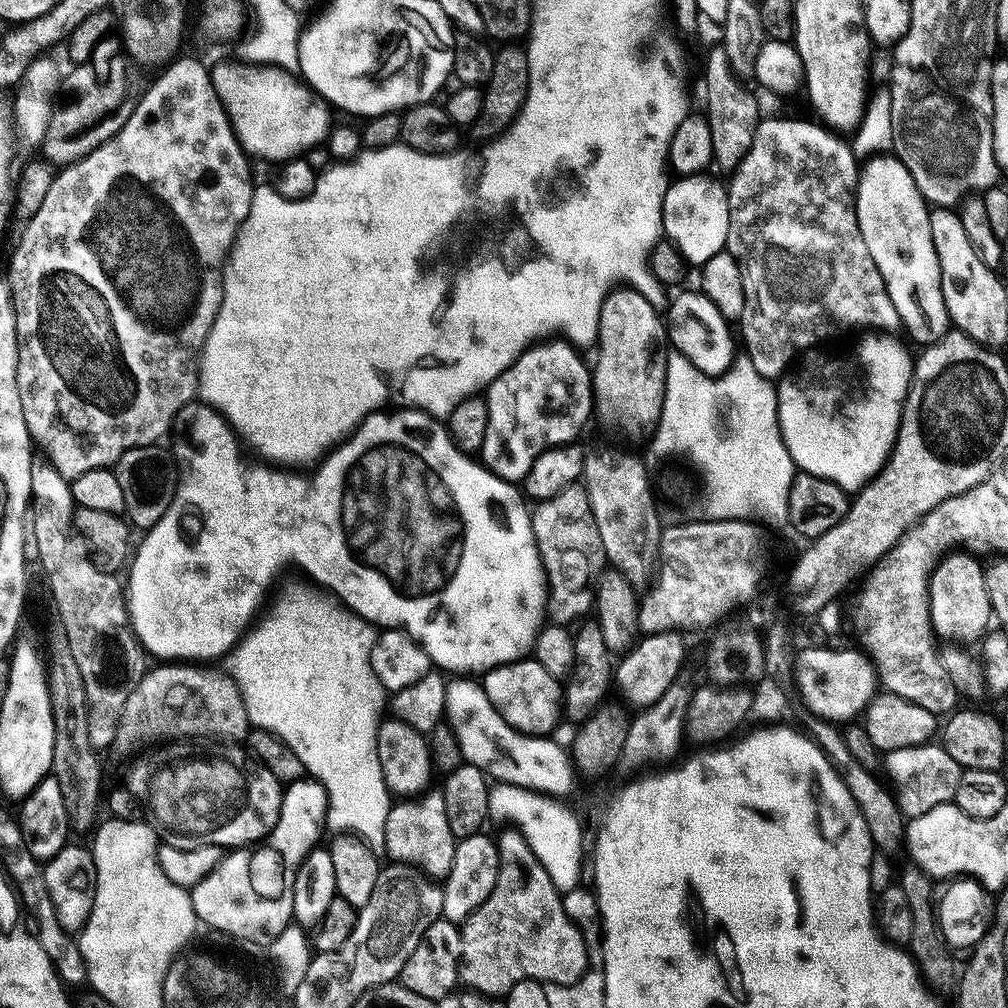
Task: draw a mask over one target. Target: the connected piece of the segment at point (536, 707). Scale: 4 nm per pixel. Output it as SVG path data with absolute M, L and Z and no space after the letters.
M521 658L512 664L503 664L497 668L492 668L489 672L483 673L482 687L486 698L490 698L492 709L502 717L512 729L524 733L526 736L547 737L548 732L556 728L556 722L562 712L562 684L557 677L550 674L550 670L545 670L534 658Z

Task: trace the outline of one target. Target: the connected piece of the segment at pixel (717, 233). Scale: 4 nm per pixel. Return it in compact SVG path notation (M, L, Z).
M693 174L677 179L677 184L669 183L664 190L662 206L663 235L667 243L689 265L692 263L695 266L703 266L710 258L714 258L714 254L725 251L730 226L727 187L706 177L704 174Z

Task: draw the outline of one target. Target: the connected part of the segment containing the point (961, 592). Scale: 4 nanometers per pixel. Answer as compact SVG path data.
M968 550L949 551L931 569L928 577L928 607L932 626L935 633L945 636L948 642L979 641L989 631L994 620L990 598L986 594L984 564L976 561L971 554Z

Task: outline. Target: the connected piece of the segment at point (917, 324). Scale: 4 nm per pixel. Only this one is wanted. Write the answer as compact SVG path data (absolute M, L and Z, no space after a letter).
M876 154L863 161L856 182L858 230L862 230L866 250L870 250L870 258L874 258L878 274L882 274L882 282L886 282L890 302L894 302L894 310L898 310L903 331L908 331L920 346L933 344L950 331L946 302L942 298L938 254L934 250L934 238L930 238L929 211L929 205L918 190L914 178L910 178L910 170L906 170L904 163L894 154Z

